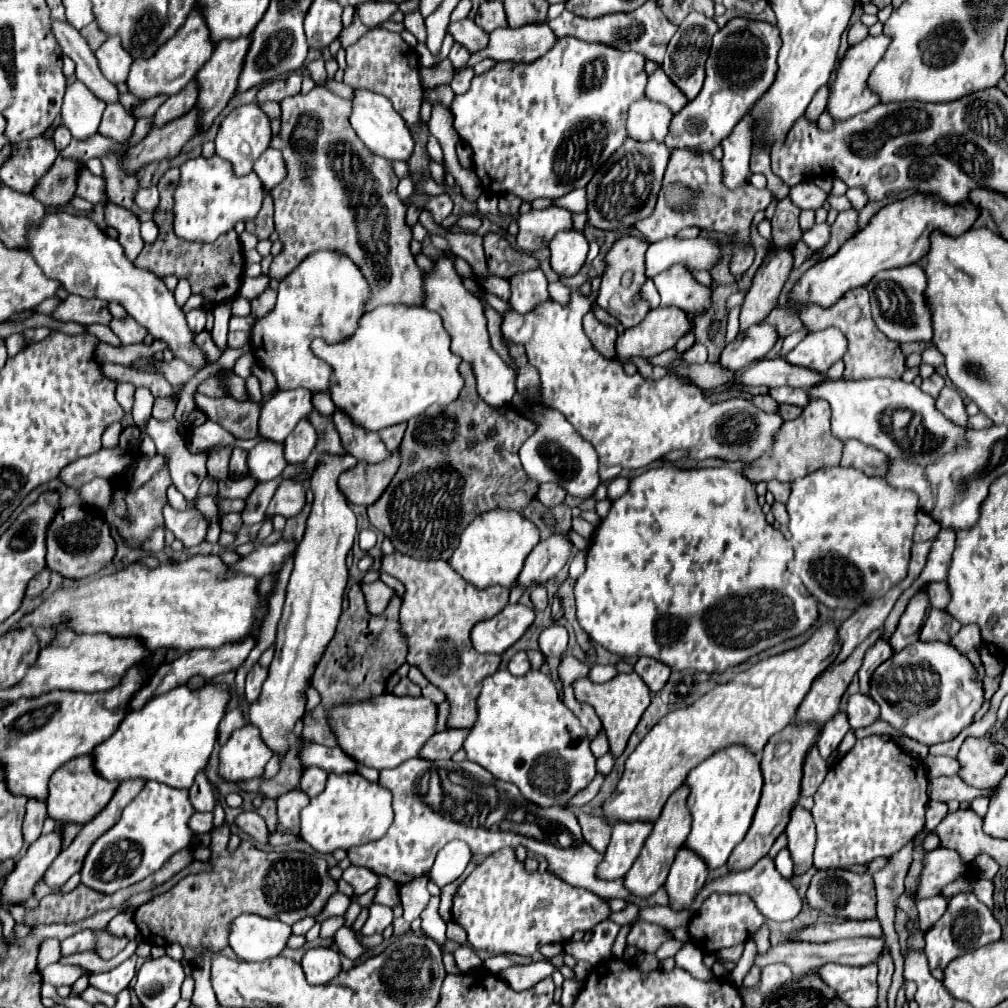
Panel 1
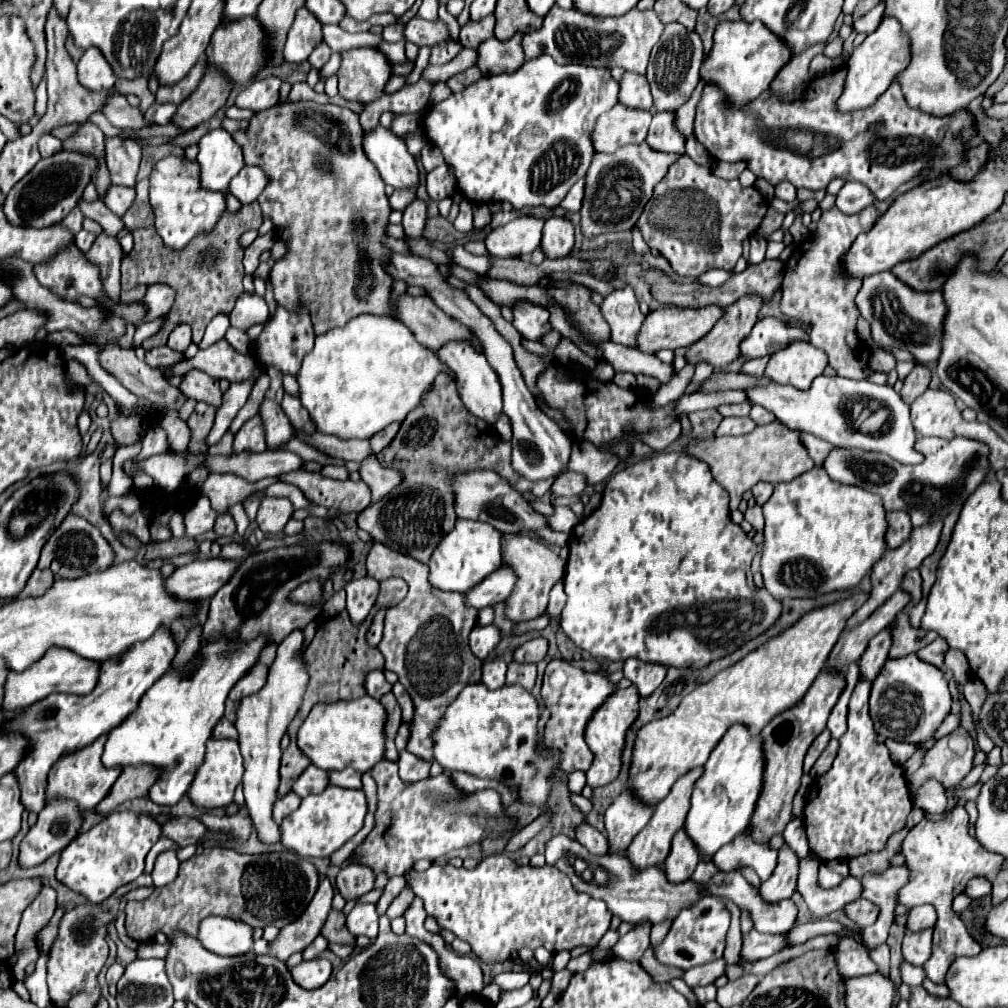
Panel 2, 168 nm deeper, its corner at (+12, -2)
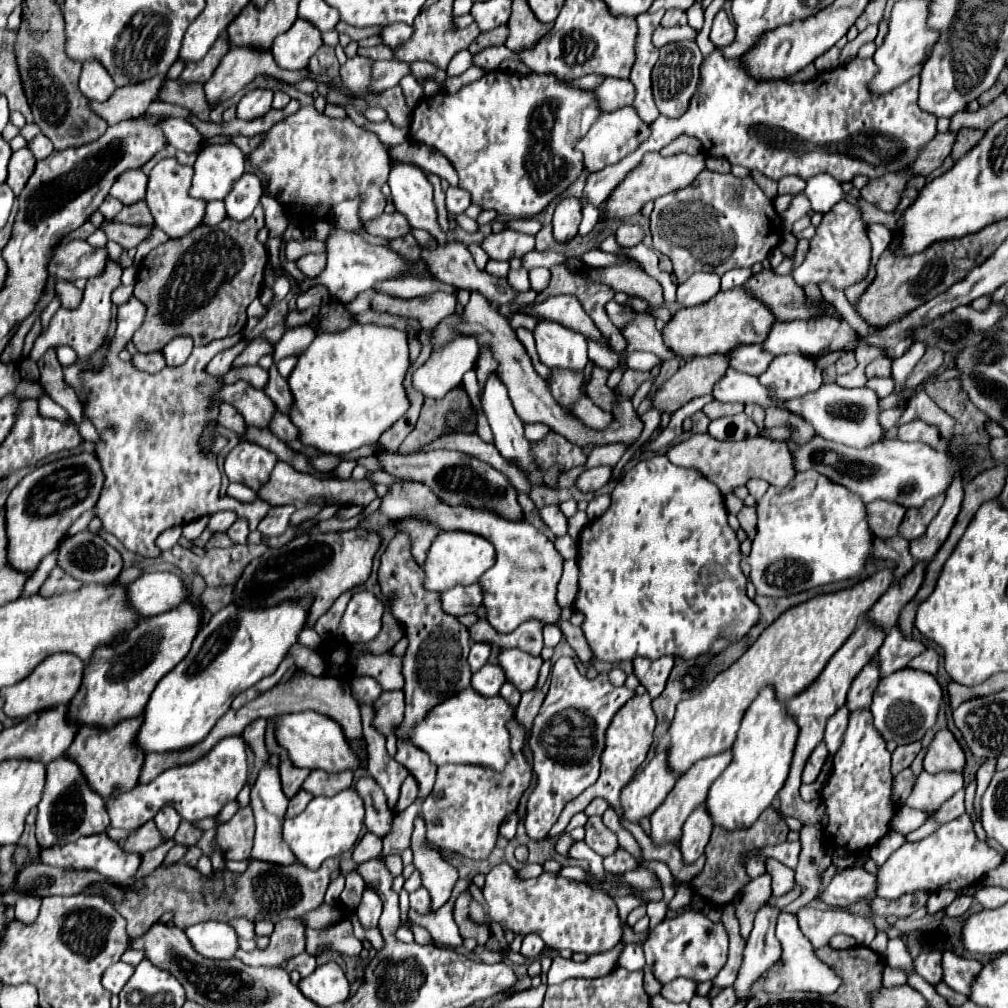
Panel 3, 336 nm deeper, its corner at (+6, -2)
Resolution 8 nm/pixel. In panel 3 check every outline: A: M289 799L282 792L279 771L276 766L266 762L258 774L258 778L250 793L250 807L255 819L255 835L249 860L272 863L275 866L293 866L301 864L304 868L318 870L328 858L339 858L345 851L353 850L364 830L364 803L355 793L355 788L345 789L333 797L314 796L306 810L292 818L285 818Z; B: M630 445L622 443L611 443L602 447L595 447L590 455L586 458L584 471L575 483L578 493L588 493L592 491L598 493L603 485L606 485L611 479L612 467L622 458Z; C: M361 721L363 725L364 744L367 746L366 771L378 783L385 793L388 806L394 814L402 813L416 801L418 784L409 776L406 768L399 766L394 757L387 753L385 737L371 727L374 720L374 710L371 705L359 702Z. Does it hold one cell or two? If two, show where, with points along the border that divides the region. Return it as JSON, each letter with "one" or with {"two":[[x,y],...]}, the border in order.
{"A":{"two":[[285,818],[280,829],[280,836],[299,863]]},"B":{"two":[[611,467],[608,465],[597,465],[584,471]]},"C":{"two":[[409,777],[401,783],[399,795],[393,804],[393,808]]}}

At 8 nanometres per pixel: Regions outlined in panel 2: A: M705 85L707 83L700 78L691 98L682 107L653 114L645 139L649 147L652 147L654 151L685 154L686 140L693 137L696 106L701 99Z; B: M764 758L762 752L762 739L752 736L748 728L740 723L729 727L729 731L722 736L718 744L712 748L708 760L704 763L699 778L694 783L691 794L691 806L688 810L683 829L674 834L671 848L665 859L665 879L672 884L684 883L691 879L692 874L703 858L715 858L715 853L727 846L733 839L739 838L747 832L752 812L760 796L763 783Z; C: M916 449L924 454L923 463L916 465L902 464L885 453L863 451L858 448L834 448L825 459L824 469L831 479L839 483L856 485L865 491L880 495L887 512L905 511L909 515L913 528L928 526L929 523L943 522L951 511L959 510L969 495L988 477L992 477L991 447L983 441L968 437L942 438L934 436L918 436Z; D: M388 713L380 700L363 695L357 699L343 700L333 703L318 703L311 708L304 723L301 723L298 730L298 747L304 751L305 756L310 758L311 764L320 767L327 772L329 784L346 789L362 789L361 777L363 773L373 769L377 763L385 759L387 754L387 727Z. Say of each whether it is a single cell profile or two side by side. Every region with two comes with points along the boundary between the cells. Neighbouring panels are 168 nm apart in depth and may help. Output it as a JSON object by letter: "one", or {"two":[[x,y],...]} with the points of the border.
{"A":{"two":[[675,110],[674,123],[687,139]]},"B":{"two":[[684,828],[688,839],[702,858]]},"C":"one","D":{"two":[[326,771],[350,766],[361,774]]}}

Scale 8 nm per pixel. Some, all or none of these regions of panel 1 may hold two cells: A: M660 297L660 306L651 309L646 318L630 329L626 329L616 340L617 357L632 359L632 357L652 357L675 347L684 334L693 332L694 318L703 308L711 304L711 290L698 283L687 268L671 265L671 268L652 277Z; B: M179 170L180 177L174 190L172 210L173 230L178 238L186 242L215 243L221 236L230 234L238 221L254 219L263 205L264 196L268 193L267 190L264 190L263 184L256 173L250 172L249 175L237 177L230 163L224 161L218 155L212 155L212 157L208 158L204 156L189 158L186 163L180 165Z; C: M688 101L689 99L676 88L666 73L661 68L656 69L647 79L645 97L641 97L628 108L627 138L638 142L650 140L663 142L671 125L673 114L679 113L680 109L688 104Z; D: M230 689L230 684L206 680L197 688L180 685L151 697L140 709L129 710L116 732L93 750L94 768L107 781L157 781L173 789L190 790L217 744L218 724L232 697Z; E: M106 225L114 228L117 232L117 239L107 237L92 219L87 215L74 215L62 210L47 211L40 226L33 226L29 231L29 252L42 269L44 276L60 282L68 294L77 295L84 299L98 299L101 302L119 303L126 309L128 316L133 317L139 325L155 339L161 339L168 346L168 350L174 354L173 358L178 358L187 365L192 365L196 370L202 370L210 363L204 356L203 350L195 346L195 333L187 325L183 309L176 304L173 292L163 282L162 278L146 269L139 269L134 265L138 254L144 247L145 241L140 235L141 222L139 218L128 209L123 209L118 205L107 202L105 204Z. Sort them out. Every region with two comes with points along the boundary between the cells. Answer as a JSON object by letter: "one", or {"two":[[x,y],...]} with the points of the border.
{"A":{"two":[[660,306],[677,306],[693,321]]},"B":"one","C":{"two":[[645,97],[655,102],[661,102],[672,114]]},"D":"one","E":{"two":[[117,239],[123,248],[123,253],[132,262]]}}

